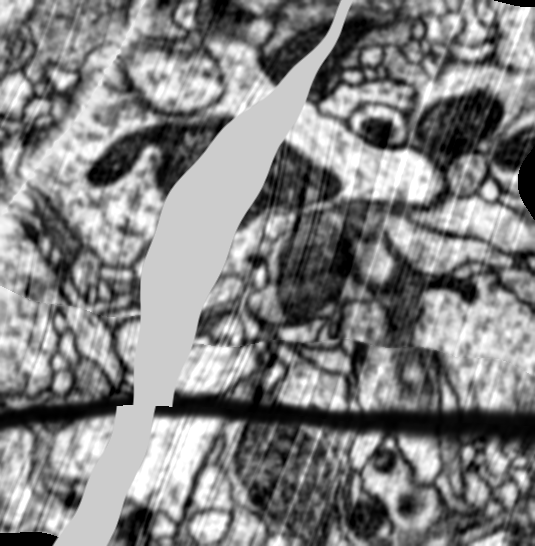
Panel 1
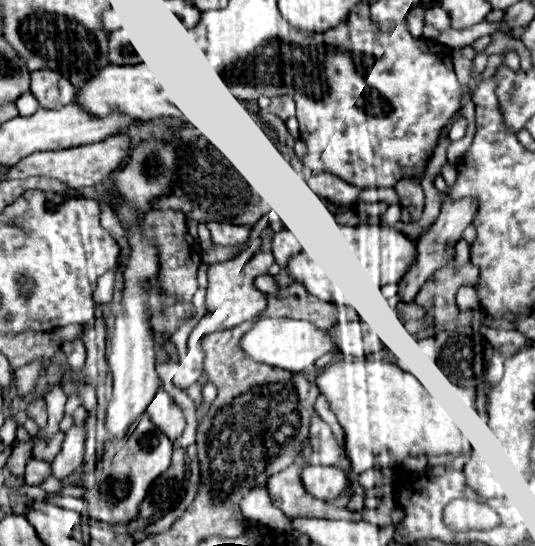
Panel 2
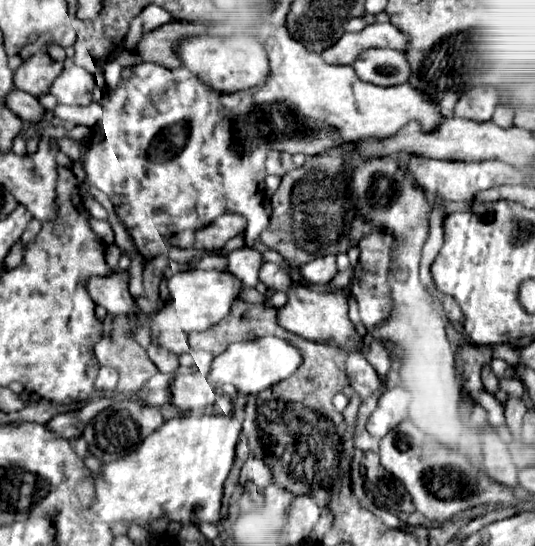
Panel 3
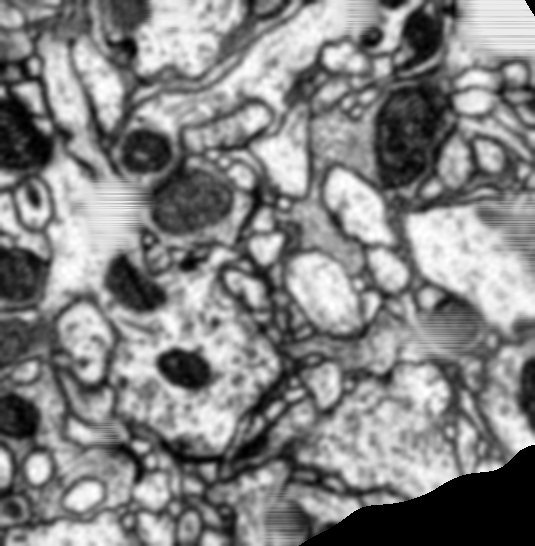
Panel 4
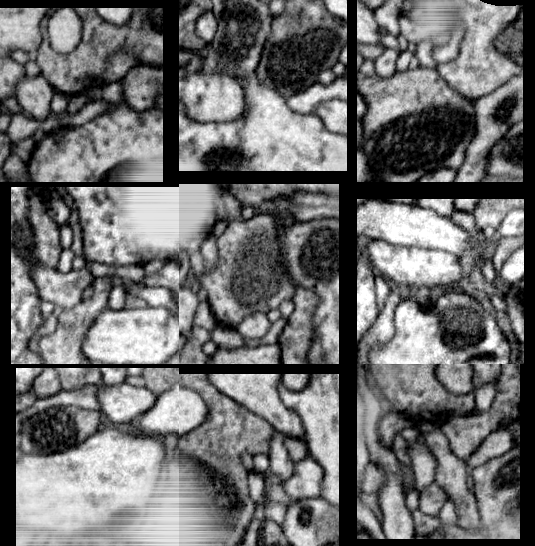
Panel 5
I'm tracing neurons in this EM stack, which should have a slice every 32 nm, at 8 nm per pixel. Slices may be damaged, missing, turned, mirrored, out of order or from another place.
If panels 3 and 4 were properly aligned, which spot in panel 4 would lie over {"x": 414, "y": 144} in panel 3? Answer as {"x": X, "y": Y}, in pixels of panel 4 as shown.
{"x": 90, "y": 140}

